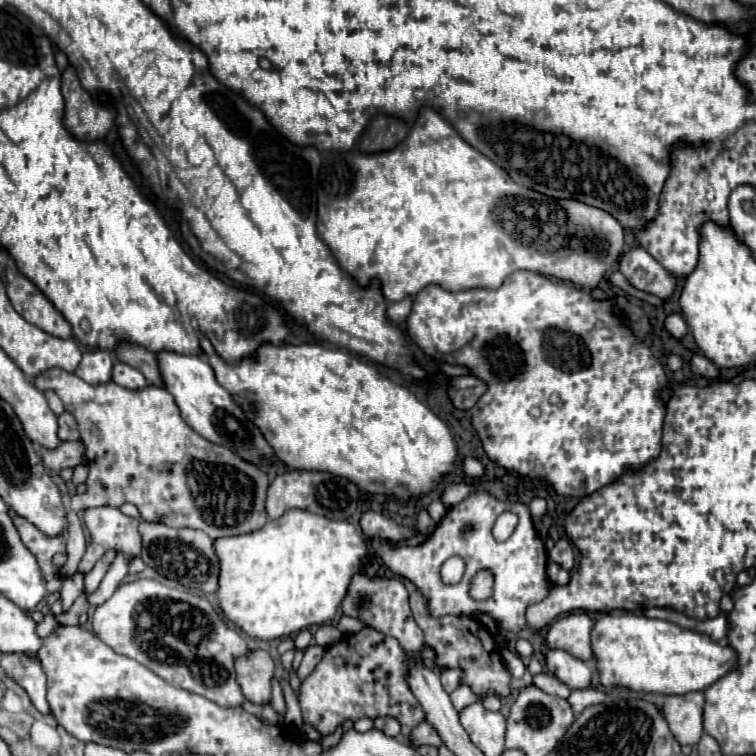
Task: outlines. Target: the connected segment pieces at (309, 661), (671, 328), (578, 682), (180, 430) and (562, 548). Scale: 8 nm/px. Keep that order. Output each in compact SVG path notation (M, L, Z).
M312 644L304 650L304 660L302 660L302 664L296 672L300 676L300 680L306 680L306 676L310 676L310 672L314 672L314 668L322 660L322 656L324 656L324 648L318 646L318 644Z
M672 314L666 318L666 330L674 336L674 338L682 338L686 334L686 324L682 322L680 314Z
M548 650L546 652L546 668L550 674L554 674L558 680L562 680L570 690L590 686L590 676L592 676L590 664L570 656L568 652Z
M52 368L46 372L46 376L38 376L34 384L40 390L54 390L62 398L64 408L78 420L90 474L86 480L86 492L82 496L72 496L70 508L74 512L92 506L120 508L124 502L132 502L146 522L202 530L212 540L254 532L266 524L268 516L264 510L264 500L266 488L270 484L268 474L254 464L240 460L230 448L206 442L206 438L198 436L186 424L186 420L182 420L178 406L174 404L174 396L170 396L168 390L156 386L148 386L144 390L126 390L114 382L90 386L76 374L62 372L60 368Z
M558 540L556 546L552 548L552 552L548 554L550 560L554 560L558 566L562 566L564 570L574 568L574 552L572 552L572 544L568 540Z

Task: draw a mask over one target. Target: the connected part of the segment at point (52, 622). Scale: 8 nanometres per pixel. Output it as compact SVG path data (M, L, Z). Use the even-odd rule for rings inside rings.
M46 614L46 616L44 616L44 620L38 624L36 632L38 632L42 638L46 638L46 636L50 636L50 634L52 634L56 628L58 628L58 622L56 622L56 618L54 618L52 614Z

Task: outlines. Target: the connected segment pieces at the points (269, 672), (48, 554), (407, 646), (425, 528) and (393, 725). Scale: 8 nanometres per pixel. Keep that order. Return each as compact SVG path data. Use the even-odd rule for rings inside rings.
M254 650L248 656L236 660L238 684L246 700L254 704L270 704L272 696L272 678L274 678L274 660L266 650Z
M10 510L10 518L22 538L22 544L36 556L38 566L42 568L42 576L46 580L52 580L56 574L60 574L60 568L54 566L56 554L66 554L66 538L62 536L46 536L44 532L38 532L34 524L30 524L26 518L18 516L14 510Z
M356 574L352 578L346 598L342 600L342 612L346 616L358 616L366 626L372 626L374 630L386 636L394 636L402 644L402 648L410 654L418 656L420 648L424 646L422 630L414 622L408 606L408 592L404 584L396 578L368 578L364 574Z
M422 510L422 512L418 514L418 526L420 526L420 532L422 532L422 534L432 534L434 528L436 528L434 520L428 516L426 510Z
M376 718L374 728L378 728L380 732L384 732L386 736L392 736L392 738L400 736L400 724L394 718Z

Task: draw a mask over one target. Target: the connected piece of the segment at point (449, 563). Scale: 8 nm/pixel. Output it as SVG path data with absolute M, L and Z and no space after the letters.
M454 556L454 558L448 558L444 564L442 564L442 570L440 570L440 576L442 576L442 582L444 584L458 584L460 578L464 574L464 560Z

